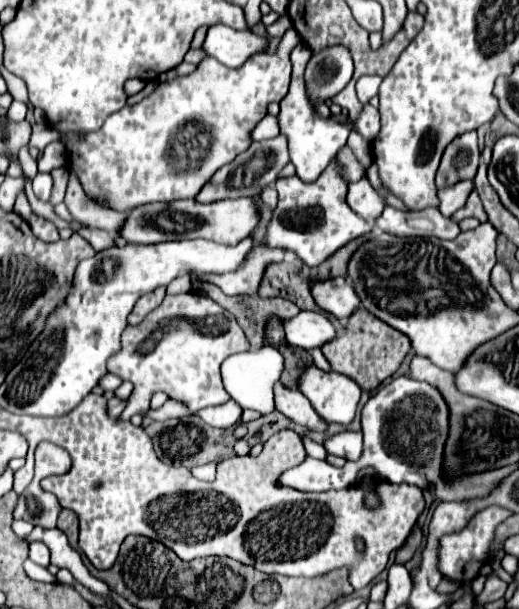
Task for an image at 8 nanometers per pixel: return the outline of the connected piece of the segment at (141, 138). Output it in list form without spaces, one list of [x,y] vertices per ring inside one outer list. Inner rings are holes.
[[[290,27],[274,53],[252,55],[238,69],[228,69],[228,67],[220,65],[216,59],[204,57],[200,61],[200,65],[196,67],[196,71],[192,71],[184,77],[178,77],[170,83],[160,83],[160,87],[152,95],[142,99],[140,103],[136,103],[132,107],[126,105],[120,111],[112,113],[96,133],[88,133],[84,137],[72,135],[66,145],[68,157],[70,157],[70,167],[78,173],[86,195],[96,197],[96,199],[106,197],[108,205],[112,205],[112,209],[124,211],[124,213],[130,213],[132,209],[146,205],[146,203],[156,203],[156,201],[170,203],[176,199],[196,197],[196,193],[216,173],[216,169],[230,163],[236,155],[240,155],[242,151],[246,151],[250,147],[250,133],[256,127],[256,123],[266,115],[266,105],[272,101],[280,101],[288,93],[290,73],[292,73],[290,53],[298,43],[300,43],[300,37],[298,37],[296,29]],[[204,125],[208,125],[208,133],[212,133],[212,153],[208,153],[208,157],[204,157],[204,153],[210,147],[210,137],[204,131]],[[168,141],[172,141],[174,169],[172,169],[172,165],[168,165]]]

